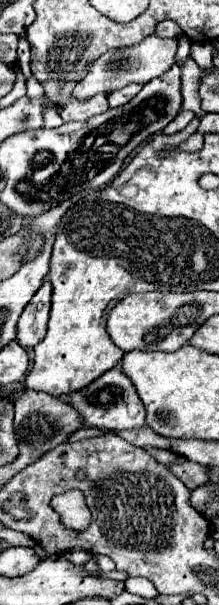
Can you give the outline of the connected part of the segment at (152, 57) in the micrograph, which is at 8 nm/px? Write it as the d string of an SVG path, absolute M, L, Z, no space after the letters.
M156 35L146 37L142 43L126 47L126 49L118 49L118 51L110 51L104 53L88 71L88 75L80 81L80 85L74 89L74 95L78 99L88 99L96 93L110 93L116 89L122 89L128 83L148 83L150 79L162 75L164 71L168 71L174 63L176 57L176 47L178 41L176 39L160 39Z

